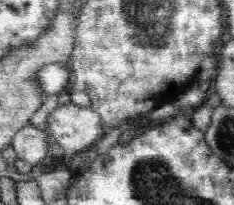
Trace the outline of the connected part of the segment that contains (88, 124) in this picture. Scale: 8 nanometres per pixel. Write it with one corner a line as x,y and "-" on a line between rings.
66,99
56,106
47,124
55,141
70,156
88,150
107,132
103,118
90,105
78,106

